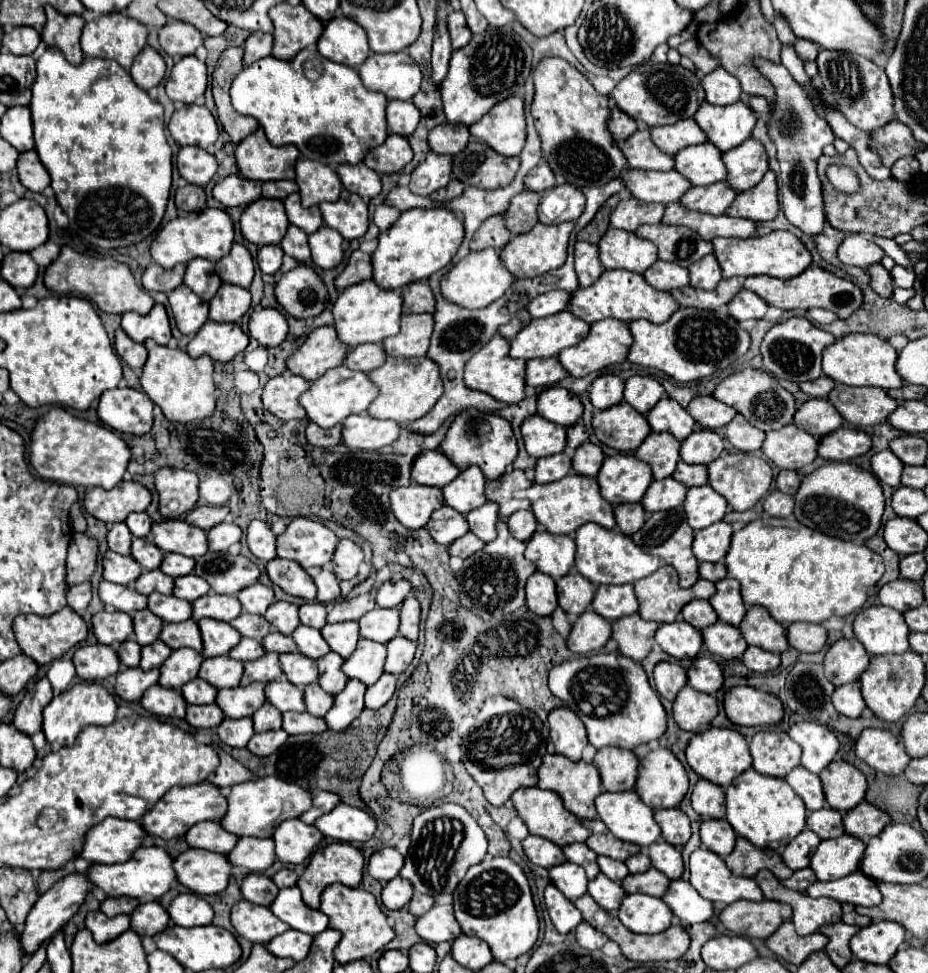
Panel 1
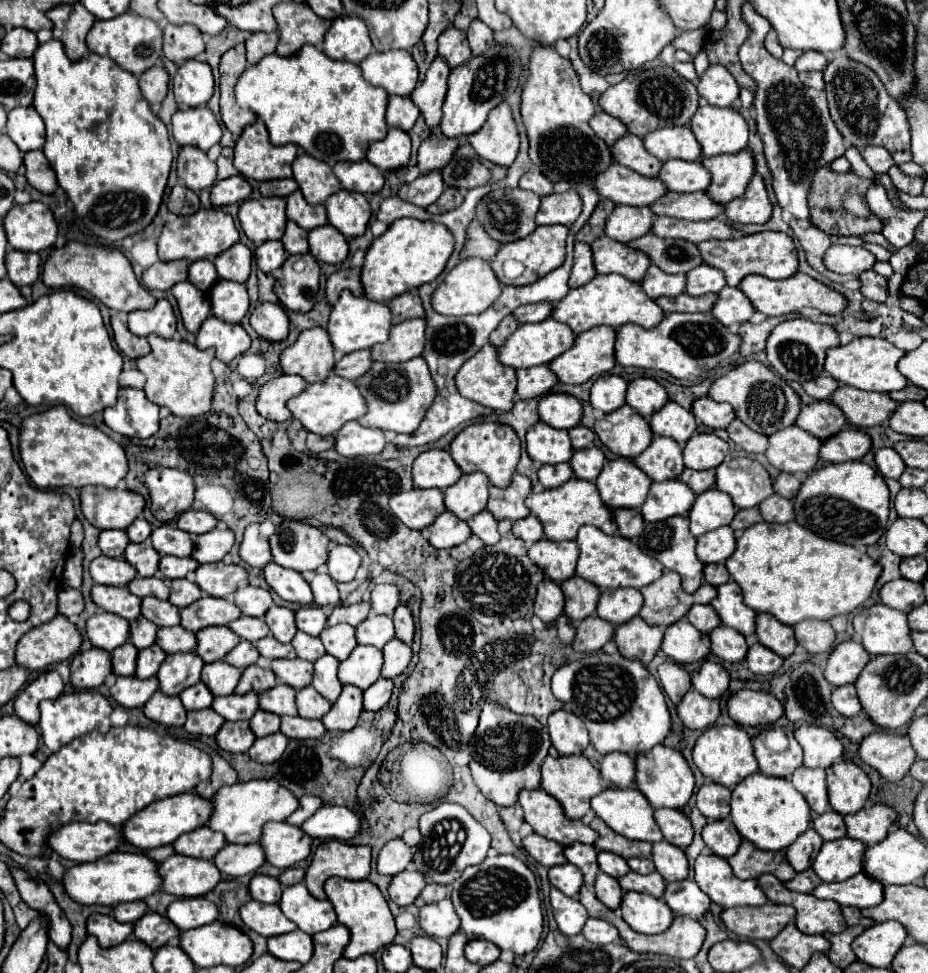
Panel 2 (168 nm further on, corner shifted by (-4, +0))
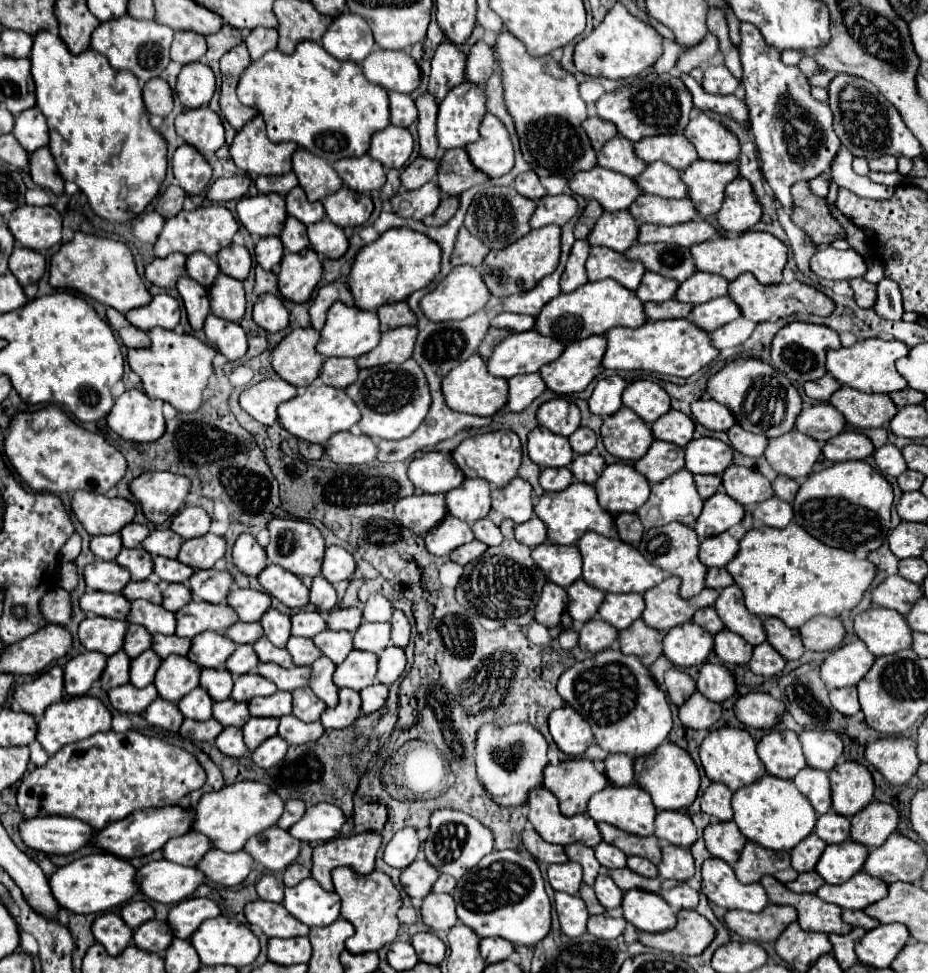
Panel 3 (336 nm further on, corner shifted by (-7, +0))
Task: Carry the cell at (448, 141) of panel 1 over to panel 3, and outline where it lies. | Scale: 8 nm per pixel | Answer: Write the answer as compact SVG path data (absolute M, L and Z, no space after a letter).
M419 156L415 162L411 162L403 172L401 172L401 182L405 188L415 190L421 188L427 182L435 182L437 176L437 166L439 160L431 160L425 156Z

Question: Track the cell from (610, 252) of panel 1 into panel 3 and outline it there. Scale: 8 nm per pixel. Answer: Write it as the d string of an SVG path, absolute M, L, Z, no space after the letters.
M605 246L591 248L585 268L587 268L589 280L595 282L595 280L603 280L603 278L613 278L629 290L637 290L637 286L641 284L641 278L645 274L645 266L641 262L629 260L621 252L615 252Z

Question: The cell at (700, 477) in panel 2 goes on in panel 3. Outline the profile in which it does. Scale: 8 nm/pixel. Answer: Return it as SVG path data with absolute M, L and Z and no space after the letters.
M697 474L697 476L695 476L695 486L697 486L699 496L701 496L703 500L711 498L711 496L719 490L719 484L721 484L721 476L715 476L715 474L709 474L709 476Z

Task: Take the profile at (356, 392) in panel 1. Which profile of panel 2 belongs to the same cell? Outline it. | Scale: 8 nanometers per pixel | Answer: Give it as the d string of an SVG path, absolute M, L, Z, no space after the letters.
M334 372L322 382L308 384L306 390L290 398L286 406L292 412L292 418L296 418L308 432L318 436L334 436L346 422L358 420L362 414L366 414L366 402L358 392L358 386L350 380L338 378Z

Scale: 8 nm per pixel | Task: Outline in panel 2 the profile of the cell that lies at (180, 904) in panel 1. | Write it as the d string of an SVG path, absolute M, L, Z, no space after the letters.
M202 896L178 898L168 906L166 916L176 924L178 930L190 930L214 922L218 918L218 910L210 900Z

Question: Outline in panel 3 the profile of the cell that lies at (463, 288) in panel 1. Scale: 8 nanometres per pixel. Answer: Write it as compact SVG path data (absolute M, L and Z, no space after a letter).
M463 264L463 266L455 266L451 270L451 274L441 280L437 284L437 288L429 294L423 296L421 300L421 310L427 314L427 318L431 318L433 322L445 322L445 320L463 320L475 312L479 312L491 298L489 288L485 286L485 282L481 280L481 274L475 270L475 266L471 264Z

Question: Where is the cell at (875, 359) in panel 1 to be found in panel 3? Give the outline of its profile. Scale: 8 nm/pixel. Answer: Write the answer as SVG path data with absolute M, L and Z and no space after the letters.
M879 338L859 340L855 346L829 350L827 370L843 386L851 386L851 388L857 388L861 392L887 392L889 394L889 392L897 392L897 390L907 388L905 378L895 368L895 360L907 356L907 352L909 352L909 348L897 340L889 340L889 342L879 340Z

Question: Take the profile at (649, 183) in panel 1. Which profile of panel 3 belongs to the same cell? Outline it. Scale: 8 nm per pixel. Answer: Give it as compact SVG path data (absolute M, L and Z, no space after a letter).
M601 166L577 174L577 178L569 180L569 186L575 194L597 200L607 212L627 210L643 194L633 178Z

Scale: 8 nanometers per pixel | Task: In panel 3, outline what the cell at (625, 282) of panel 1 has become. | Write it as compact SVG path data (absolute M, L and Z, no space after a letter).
M599 280L599 282L587 282L575 292L559 294L557 298L553 298L553 302L547 302L541 314L537 316L535 330L539 330L545 336L557 338L559 342L565 342L567 346L585 336L605 334L615 326L639 328L645 322L647 322L647 314L643 302L637 300L635 292L631 292L625 286L619 286L615 280Z

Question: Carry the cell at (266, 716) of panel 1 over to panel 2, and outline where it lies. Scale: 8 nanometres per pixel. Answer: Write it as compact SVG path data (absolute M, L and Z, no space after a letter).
M258 710L254 714L254 718L250 718L250 730L254 732L256 738L274 734L274 732L278 732L278 728L280 728L280 718L274 716L274 714L270 714L270 712Z

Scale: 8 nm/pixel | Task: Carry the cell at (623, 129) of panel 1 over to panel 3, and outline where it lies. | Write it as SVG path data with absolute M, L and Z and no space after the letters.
M593 116L593 118L587 118L583 122L583 130L589 134L589 140L593 144L593 148L599 152L603 148L603 144L607 140L611 140L613 136L617 136L617 126L601 120L599 116Z

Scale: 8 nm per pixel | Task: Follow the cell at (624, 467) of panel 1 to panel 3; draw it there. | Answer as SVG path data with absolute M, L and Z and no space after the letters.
M609 464L595 482L601 508L611 514L637 512L649 498L649 482L631 464Z

